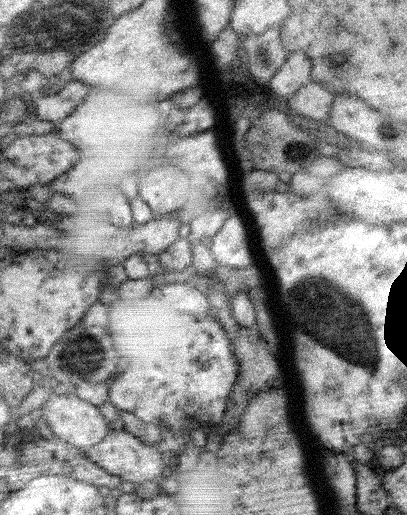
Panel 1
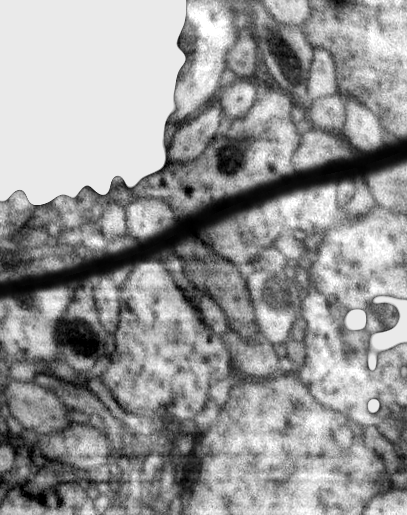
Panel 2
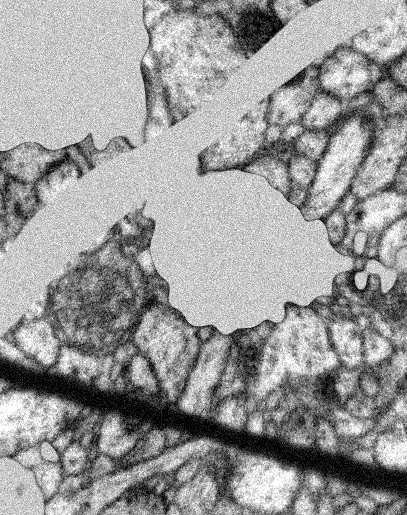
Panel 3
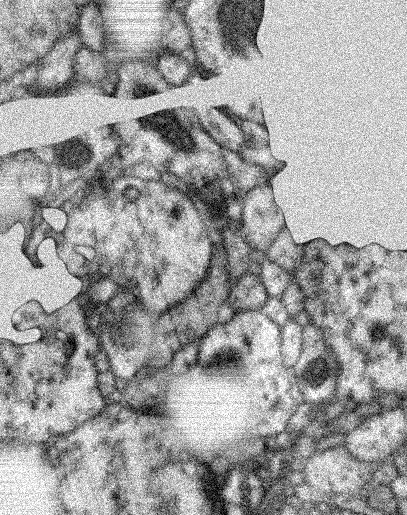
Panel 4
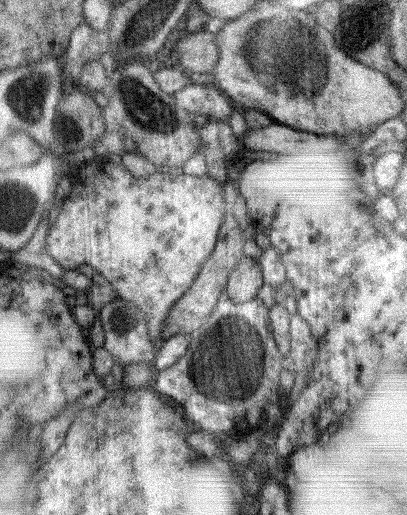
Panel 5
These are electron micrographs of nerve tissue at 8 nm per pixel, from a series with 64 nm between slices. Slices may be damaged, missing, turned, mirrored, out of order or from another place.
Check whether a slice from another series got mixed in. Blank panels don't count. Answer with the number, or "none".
3

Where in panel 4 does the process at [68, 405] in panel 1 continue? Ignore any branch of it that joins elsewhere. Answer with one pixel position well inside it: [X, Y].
[375, 440]

